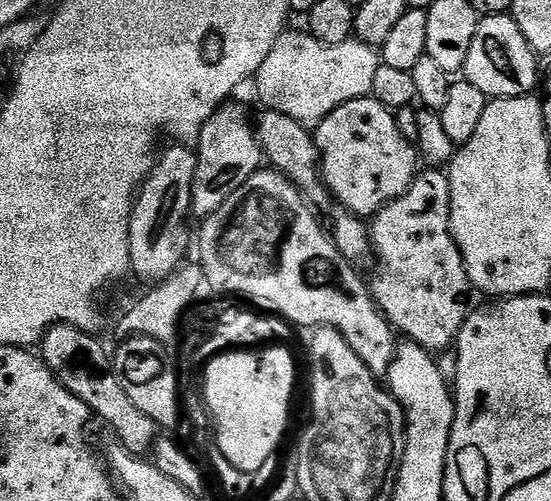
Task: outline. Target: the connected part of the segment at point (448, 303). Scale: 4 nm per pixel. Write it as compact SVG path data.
M440 170L424 171L421 171L419 175L417 175L410 187L407 188L397 200L391 200L388 204L384 205L371 221L370 231L372 234L372 250L374 253L375 264L377 264L376 273L373 274L372 280L370 276L370 291L373 300L376 302L376 307L383 312L384 317L387 318L389 324L392 325L393 329L395 329L401 337L407 338L411 343L422 346L428 352L439 354L453 347L457 334L460 333L462 326L466 322L466 318L470 311L470 303L468 304L470 285L468 283L468 275L466 274L464 259L458 250L458 246L454 242L452 231L450 230L450 222L448 221L450 218L450 182L448 181L448 177Z

